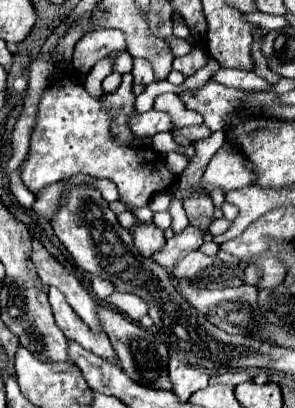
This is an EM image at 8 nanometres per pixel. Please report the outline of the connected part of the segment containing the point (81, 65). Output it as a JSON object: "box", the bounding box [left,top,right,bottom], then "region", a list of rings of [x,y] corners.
{"box":[72,30,126,74],"region":[[[122,30],[90,32],[74,48],[72,65],[82,74],[88,74],[102,56],[126,50],[126,36]]]}

